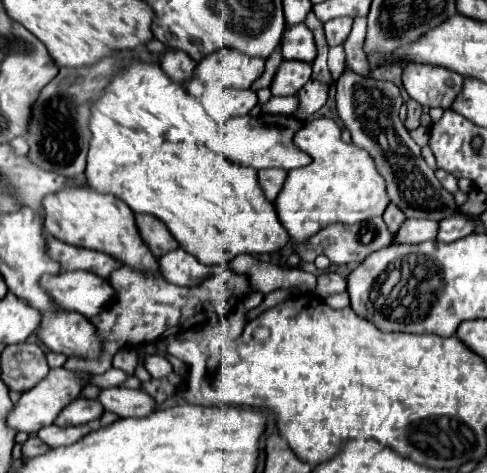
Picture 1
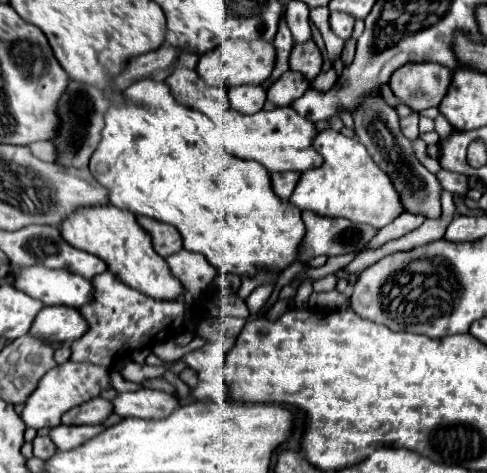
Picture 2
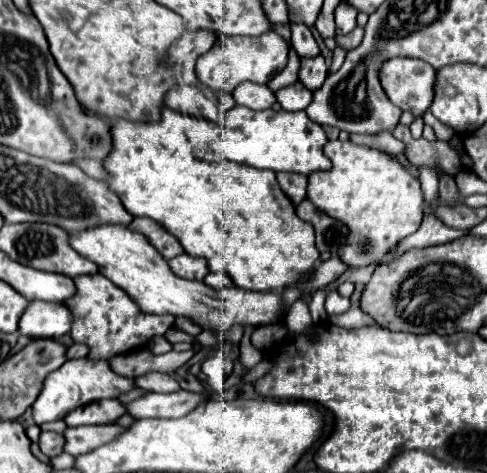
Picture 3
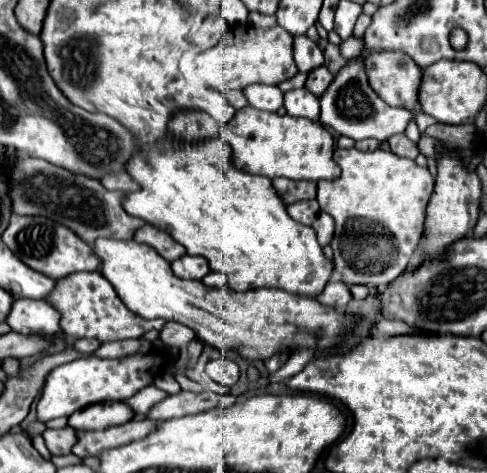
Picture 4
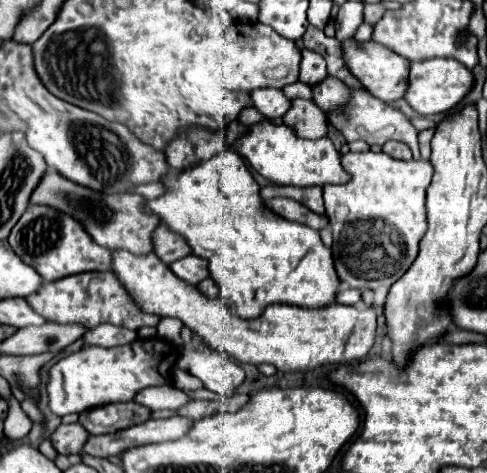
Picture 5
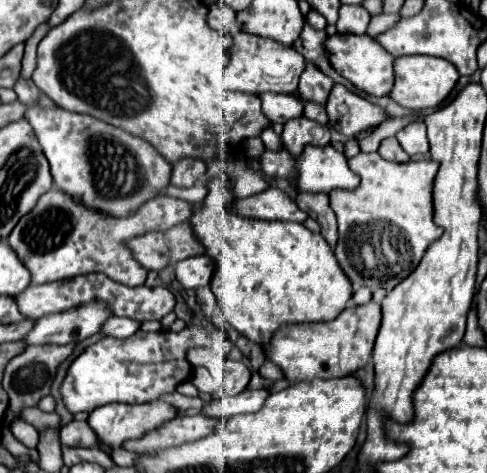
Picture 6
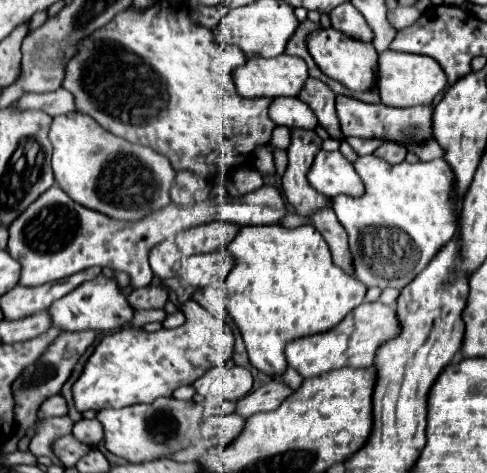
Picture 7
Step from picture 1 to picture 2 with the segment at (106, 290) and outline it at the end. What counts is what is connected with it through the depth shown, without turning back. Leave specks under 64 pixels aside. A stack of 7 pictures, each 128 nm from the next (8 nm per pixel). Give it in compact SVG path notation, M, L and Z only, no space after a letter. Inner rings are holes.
M44 266L18 268L14 286L42 304L62 304L70 308L82 308L96 292L92 282L74 272L48 270Z

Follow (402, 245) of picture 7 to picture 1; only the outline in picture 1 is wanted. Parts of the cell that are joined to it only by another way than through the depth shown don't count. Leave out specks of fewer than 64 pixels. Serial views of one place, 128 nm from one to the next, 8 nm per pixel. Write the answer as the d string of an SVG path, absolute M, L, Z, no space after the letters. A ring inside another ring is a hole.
M330 118L308 120L296 134L294 144L314 158L304 168L294 168L284 180L284 188L274 206L282 226L298 244L312 238L328 224L356 224L366 218L382 216L390 198L386 196L384 178L374 168L370 154L340 138L340 128Z

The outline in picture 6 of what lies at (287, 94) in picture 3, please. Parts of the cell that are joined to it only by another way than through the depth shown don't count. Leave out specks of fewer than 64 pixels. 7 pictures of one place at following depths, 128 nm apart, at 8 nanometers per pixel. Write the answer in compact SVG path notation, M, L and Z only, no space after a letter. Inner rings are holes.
M300 116L284 124L282 142L292 154L300 154L306 144L314 144L314 146L330 144L330 128L320 122L308 120L306 116Z

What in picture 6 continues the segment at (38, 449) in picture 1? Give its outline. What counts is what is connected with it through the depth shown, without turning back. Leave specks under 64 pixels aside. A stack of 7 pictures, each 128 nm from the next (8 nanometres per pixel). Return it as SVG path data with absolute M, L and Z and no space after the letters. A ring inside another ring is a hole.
M72 420L70 424L60 428L60 442L62 446L74 446L74 448L92 448L98 444L96 434L86 422Z

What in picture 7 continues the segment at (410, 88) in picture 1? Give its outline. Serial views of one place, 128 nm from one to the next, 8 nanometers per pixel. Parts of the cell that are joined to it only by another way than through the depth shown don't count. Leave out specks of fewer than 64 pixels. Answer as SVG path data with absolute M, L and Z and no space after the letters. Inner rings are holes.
M320 28L308 36L308 50L318 64L318 68L330 78L342 82L348 90L366 92L376 86L376 60L378 52L372 48L372 42L364 44L362 40L352 40L334 28Z

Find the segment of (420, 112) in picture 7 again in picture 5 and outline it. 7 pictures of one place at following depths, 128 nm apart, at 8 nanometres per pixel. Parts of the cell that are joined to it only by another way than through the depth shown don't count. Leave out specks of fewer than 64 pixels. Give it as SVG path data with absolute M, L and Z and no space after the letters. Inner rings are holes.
M326 76L320 84L312 86L312 100L316 102L318 108L322 108L324 112L330 112L332 108L348 100L348 88L342 80L334 76Z

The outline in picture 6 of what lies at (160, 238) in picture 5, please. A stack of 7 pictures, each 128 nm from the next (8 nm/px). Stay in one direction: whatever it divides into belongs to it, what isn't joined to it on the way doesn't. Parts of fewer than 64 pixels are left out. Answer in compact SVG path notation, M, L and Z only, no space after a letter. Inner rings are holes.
M178 224L178 226L170 228L168 232L164 232L164 236L168 242L168 256L172 262L180 262L184 258L204 254L204 248L194 238L188 224Z

